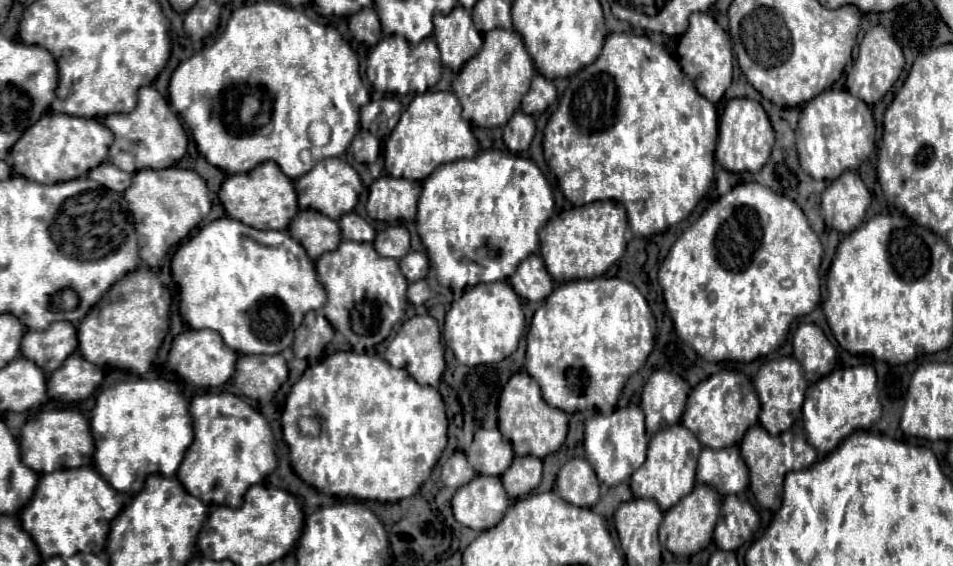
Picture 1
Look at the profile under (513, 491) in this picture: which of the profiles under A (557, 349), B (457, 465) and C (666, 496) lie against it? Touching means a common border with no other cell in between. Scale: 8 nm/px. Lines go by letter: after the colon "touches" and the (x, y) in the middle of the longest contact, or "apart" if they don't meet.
A: apart
B: apart
C: apart

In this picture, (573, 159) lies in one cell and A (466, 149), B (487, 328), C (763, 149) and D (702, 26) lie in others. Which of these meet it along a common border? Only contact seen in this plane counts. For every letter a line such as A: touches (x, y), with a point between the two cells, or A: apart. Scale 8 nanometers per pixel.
A: apart
B: apart
C: touches (716, 141)
D: touches (694, 83)

